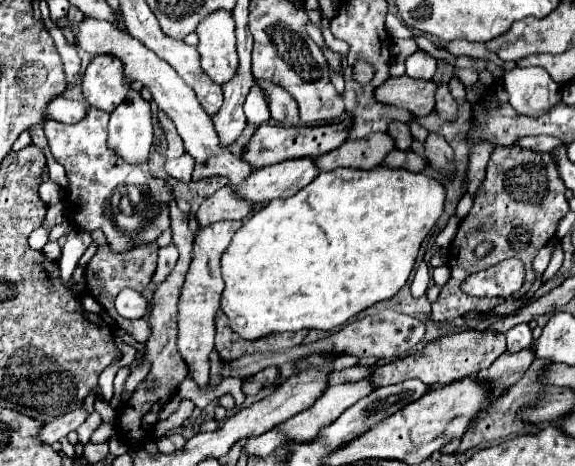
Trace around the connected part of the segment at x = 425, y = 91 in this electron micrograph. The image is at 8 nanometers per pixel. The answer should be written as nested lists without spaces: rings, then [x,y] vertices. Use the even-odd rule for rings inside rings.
[[[409,75],[391,77],[375,89],[375,99],[385,105],[401,107],[421,117],[435,109],[435,87],[433,81],[411,79]]]

